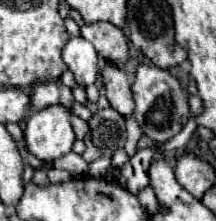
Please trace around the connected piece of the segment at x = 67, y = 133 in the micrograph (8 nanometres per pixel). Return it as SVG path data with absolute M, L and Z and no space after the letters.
M62 105L42 109L26 117L26 149L46 163L52 163L54 159L70 153L74 139L76 137L72 133L70 113Z

